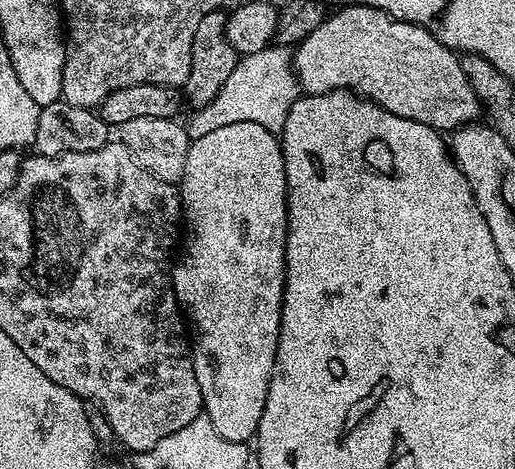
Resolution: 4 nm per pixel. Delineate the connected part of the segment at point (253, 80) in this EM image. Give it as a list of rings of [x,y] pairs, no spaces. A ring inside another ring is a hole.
[[[271,44],[255,54],[241,57],[233,73],[226,78],[214,102],[193,111],[187,121],[188,137],[191,141],[210,134],[219,127],[233,122],[255,122],[274,133],[284,128],[290,106],[299,99],[300,87],[296,79],[294,54],[289,45]]]

